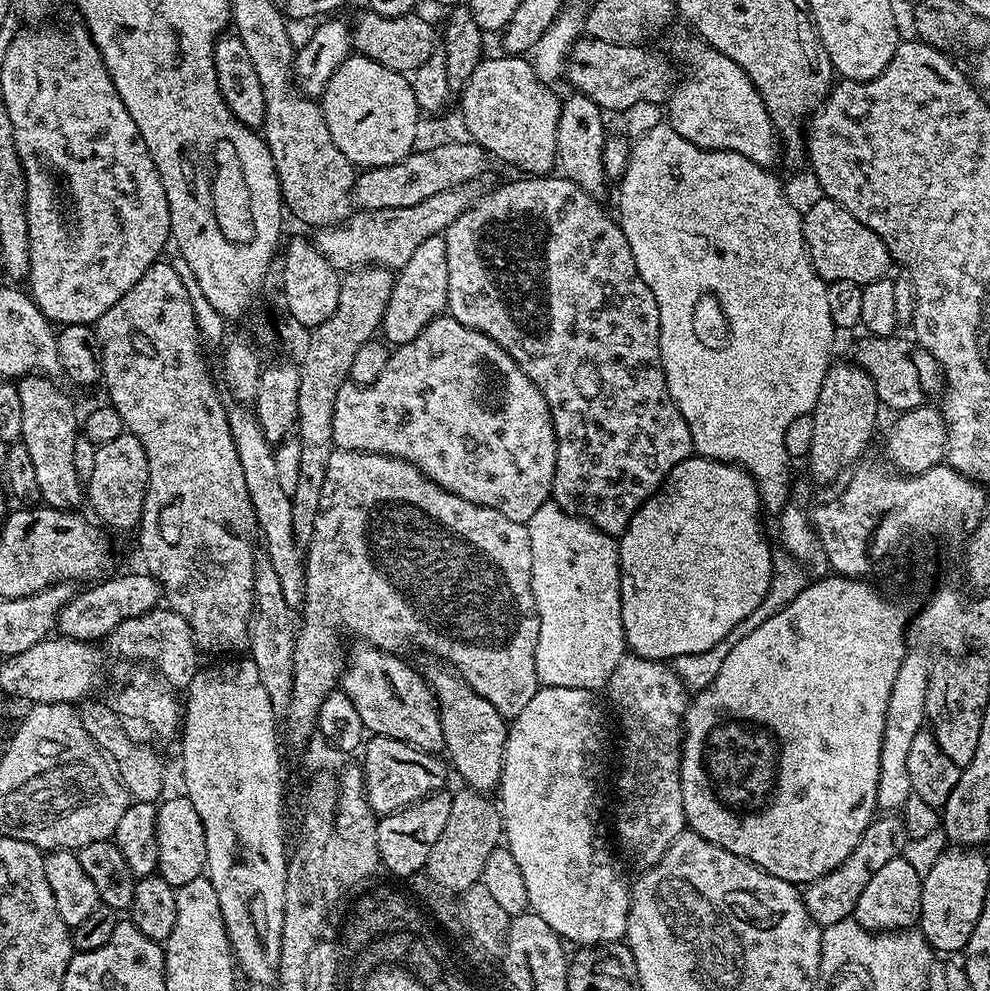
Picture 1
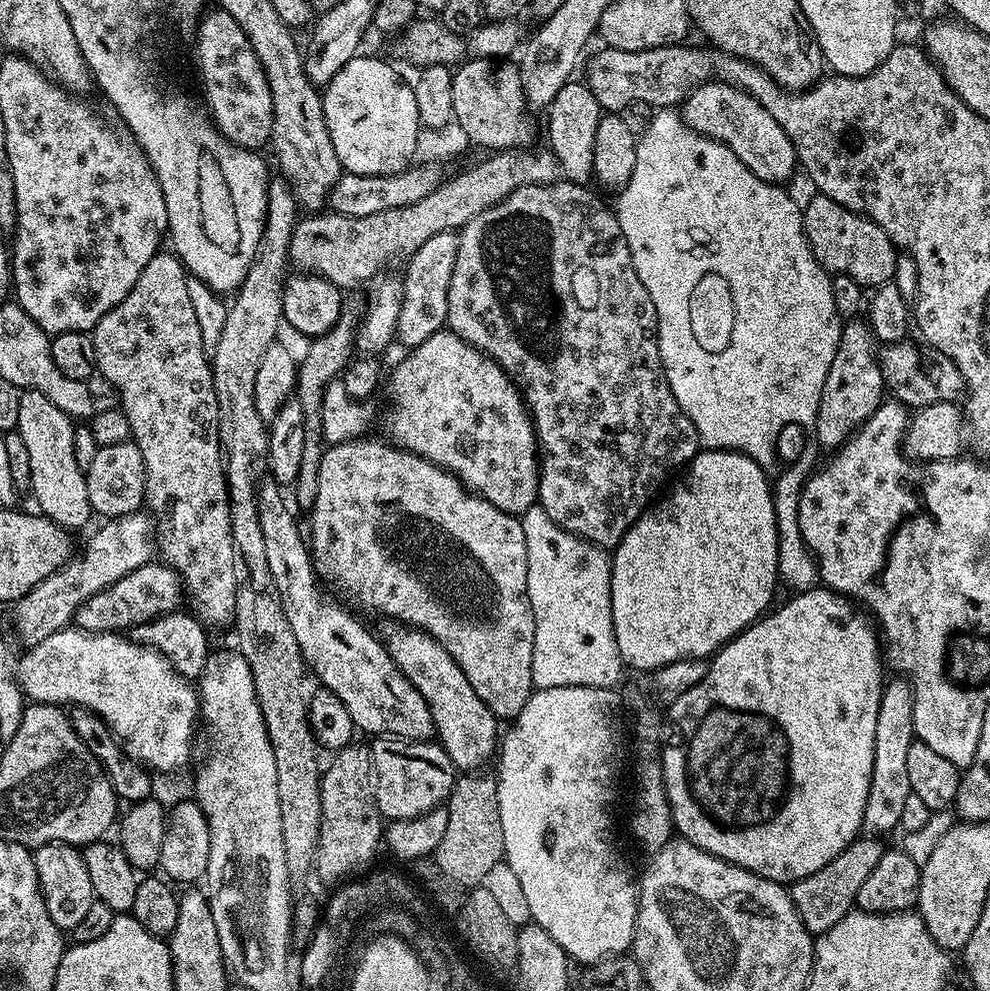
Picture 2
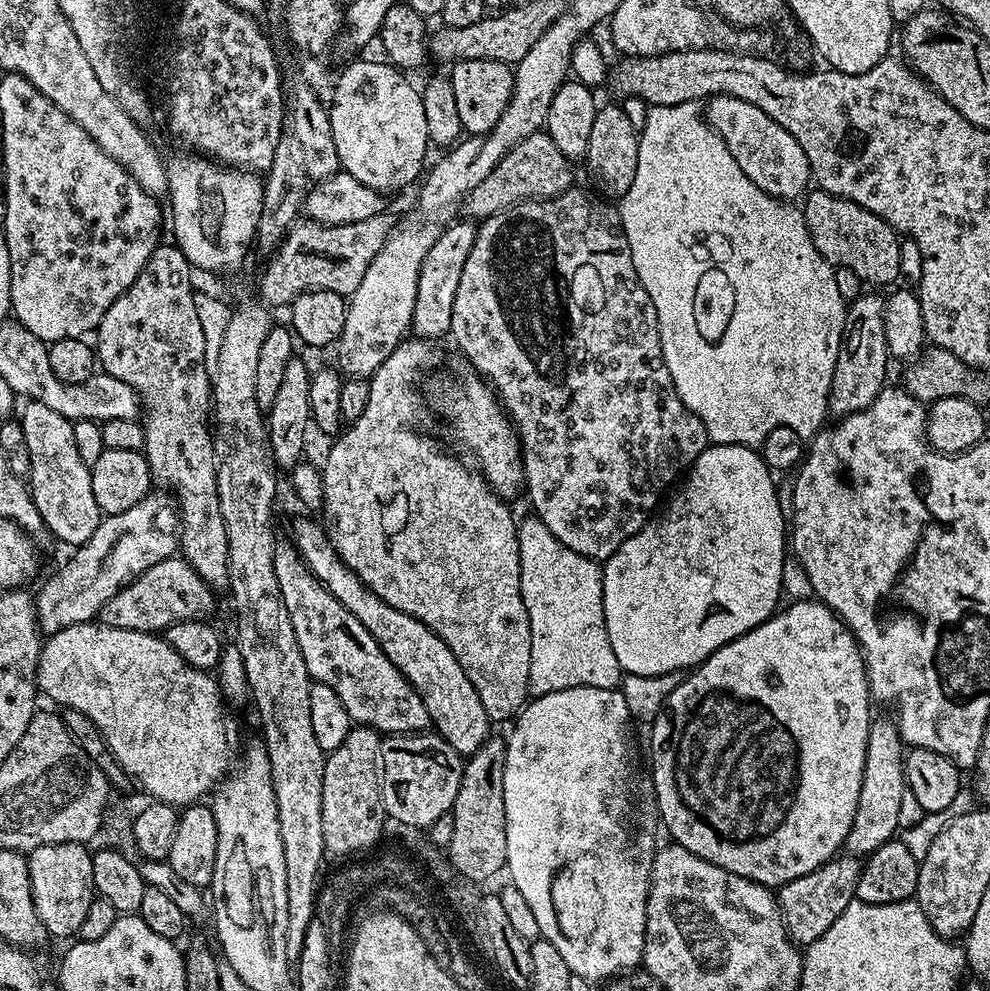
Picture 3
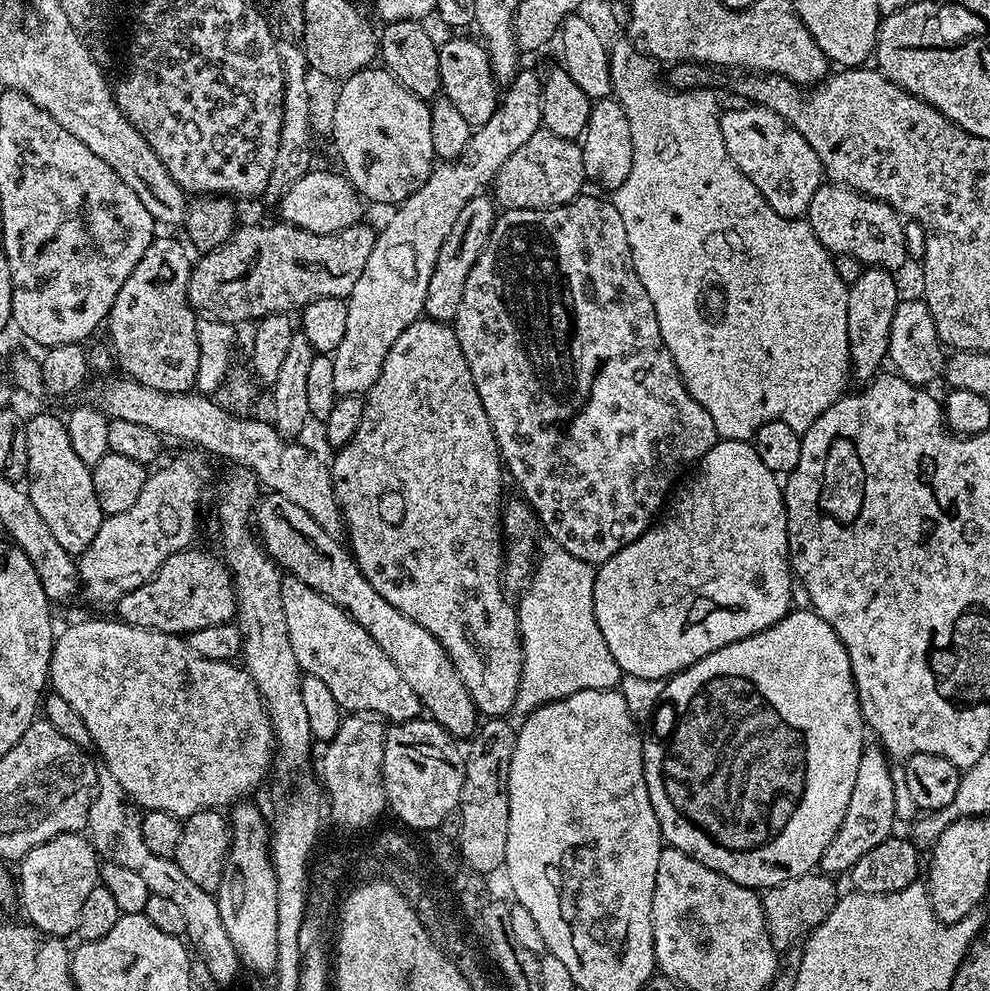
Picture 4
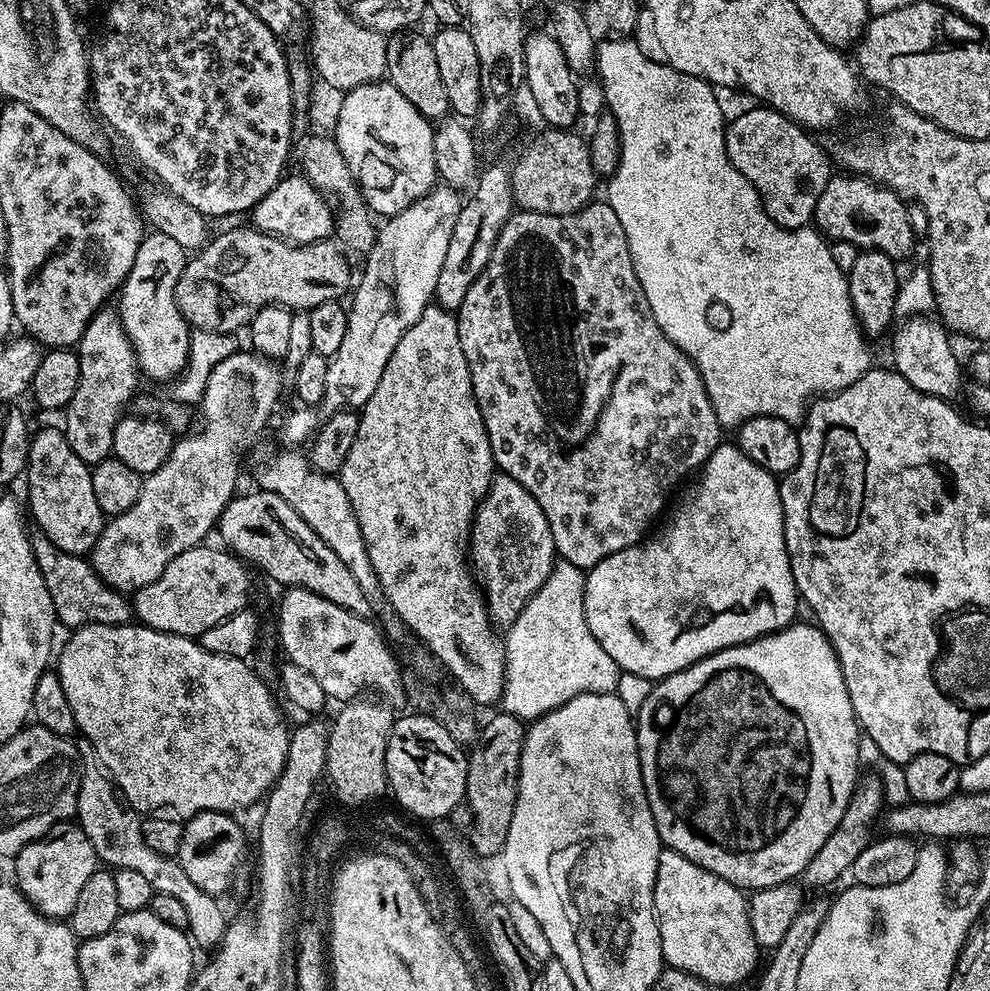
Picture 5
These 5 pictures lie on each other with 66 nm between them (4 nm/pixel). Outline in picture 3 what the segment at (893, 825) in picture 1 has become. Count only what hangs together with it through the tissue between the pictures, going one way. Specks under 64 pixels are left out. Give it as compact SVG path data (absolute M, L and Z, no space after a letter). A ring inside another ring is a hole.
M840 854L827 860L820 868L816 868L810 874L802 878L794 878L790 882L780 885L778 899L780 901L780 913L784 915L784 925L788 931L788 937L797 946L813 944L850 906L850 902L856 895L858 878L862 864L857 857L851 854Z

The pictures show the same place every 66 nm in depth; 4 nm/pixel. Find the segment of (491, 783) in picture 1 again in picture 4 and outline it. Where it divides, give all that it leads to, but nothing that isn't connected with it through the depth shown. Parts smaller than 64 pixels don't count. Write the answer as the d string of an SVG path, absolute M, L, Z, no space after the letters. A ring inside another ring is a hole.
M276 492L261 495L254 513L254 528L264 549L287 575L306 582L306 586L313 588L318 595L334 602L350 618L354 618L354 622L358 622L358 626L362 626L374 642L378 642L382 654L398 666L398 674L410 682L423 711L431 719L442 725L453 738L468 738L477 731L478 713L470 698L470 690L466 690L466 682L462 682L454 662L438 638L434 638L426 626L418 626L414 618L406 618L402 610L390 606L390 602L386 602L386 598L382 598L382 594L366 582L351 551L337 537L322 530L322 526L318 526L318 522L314 522L302 506Z

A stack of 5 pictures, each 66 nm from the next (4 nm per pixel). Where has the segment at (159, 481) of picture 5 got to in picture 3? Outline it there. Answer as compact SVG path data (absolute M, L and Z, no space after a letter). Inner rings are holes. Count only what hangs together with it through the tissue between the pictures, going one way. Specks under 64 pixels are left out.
M160 490L149 492L138 506L130 506L130 510L122 510L122 514L104 516L98 530L73 551L76 553L41 586L40 593L35 593L41 633L51 634L75 624L95 621L102 606L106 606L118 590L150 570L150 566L158 566L158 562L177 555L180 526L173 497Z

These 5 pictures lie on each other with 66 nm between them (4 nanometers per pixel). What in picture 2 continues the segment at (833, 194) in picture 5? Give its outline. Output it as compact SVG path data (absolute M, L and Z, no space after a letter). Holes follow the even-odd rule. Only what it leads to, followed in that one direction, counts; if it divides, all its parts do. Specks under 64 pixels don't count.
M816 194L813 200L803 205L804 233L812 247L814 258L830 274L849 276L861 286L875 290L889 283L895 274L898 249L891 238L872 220L852 212L846 206L830 198Z

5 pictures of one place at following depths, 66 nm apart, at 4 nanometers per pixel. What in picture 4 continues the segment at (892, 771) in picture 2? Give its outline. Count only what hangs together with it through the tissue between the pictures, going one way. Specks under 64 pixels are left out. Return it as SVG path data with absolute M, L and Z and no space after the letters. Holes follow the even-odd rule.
M876 742L865 743L862 758L858 758L858 778L854 778L854 790L850 790L850 806L846 806L846 814L842 817L842 826L838 826L838 834L826 846L818 868L824 874L836 872L851 873L852 867L863 858L874 846L882 846L897 827L896 807L894 806L894 786L897 777L892 776L890 757L883 747Z

